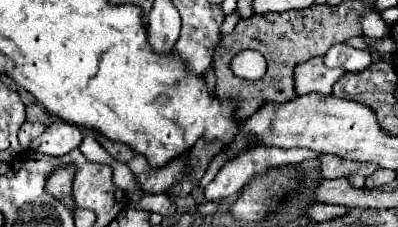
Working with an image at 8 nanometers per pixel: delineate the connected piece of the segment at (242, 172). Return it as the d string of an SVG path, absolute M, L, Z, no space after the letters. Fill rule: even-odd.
M256 145L224 163L224 167L218 171L214 181L204 189L204 195L208 201L226 199L244 185L248 185L256 175L268 171L270 167L286 165L286 163L298 163L304 159L316 159L320 153L304 151L304 149L278 149L278 147L262 147Z

